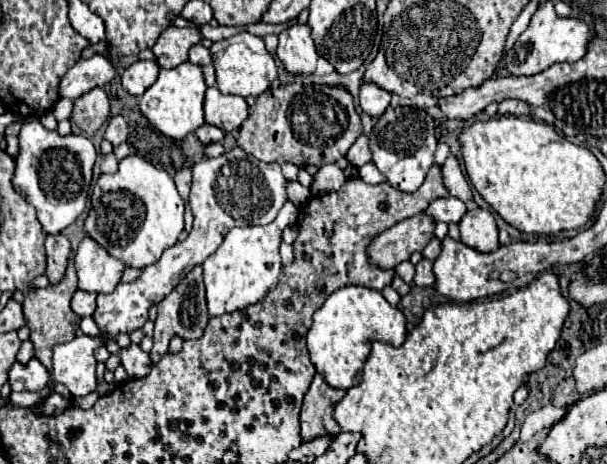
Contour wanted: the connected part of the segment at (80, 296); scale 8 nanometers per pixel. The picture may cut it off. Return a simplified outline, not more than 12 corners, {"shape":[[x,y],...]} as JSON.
{"shape":[[76,290],[72,310],[78,316],[92,316],[96,294]]}

